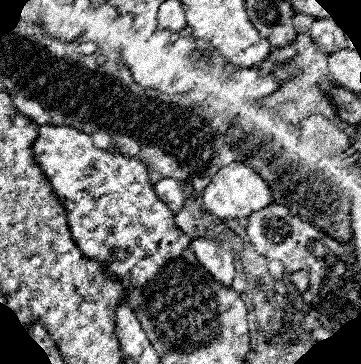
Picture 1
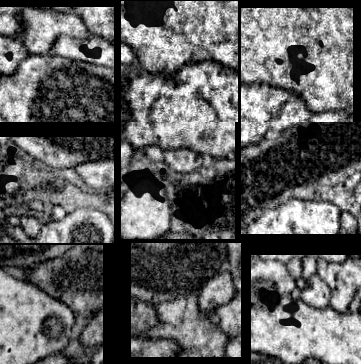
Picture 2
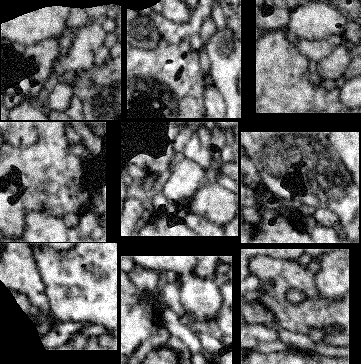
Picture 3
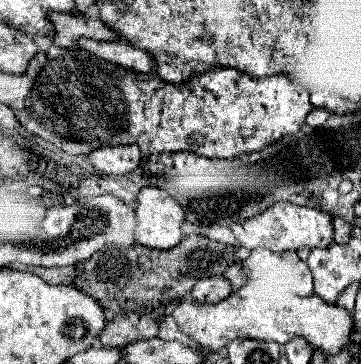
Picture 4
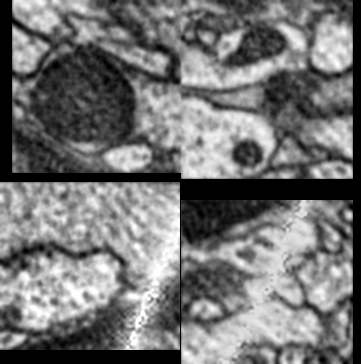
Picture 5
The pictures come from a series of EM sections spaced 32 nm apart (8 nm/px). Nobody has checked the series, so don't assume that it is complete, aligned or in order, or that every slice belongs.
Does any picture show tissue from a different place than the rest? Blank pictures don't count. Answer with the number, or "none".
3

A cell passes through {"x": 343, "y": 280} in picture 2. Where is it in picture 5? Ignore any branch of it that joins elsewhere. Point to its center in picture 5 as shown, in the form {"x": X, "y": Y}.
{"x": 332, "y": 280}

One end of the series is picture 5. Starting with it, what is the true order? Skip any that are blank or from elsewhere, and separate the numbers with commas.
5, 4, 2, 1

